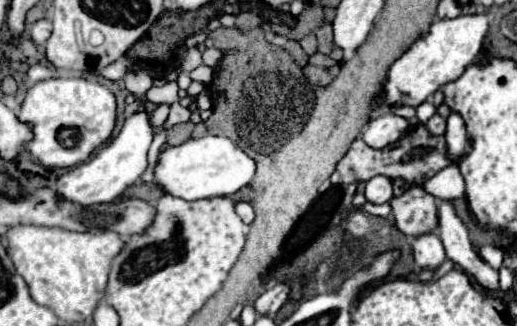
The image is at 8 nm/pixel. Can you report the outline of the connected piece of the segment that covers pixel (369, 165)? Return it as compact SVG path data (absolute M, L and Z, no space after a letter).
M417 124L409 128L409 132L397 140L393 146L373 150L371 146L365 144L363 138L357 138L347 154L341 158L337 164L335 172L331 174L333 184L351 184L351 182L367 182L373 176L387 176L387 178L403 178L409 186L419 186L431 176L435 176L439 170L449 166L451 162L445 156L445 138L443 136L431 136L429 130L423 124Z

